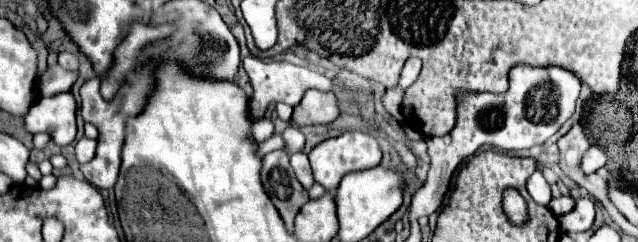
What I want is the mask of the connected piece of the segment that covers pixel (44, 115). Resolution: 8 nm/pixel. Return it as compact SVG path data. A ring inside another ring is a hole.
M71 92L39 98L25 116L25 130L31 134L47 132L57 146L65 148L76 138L76 110Z

